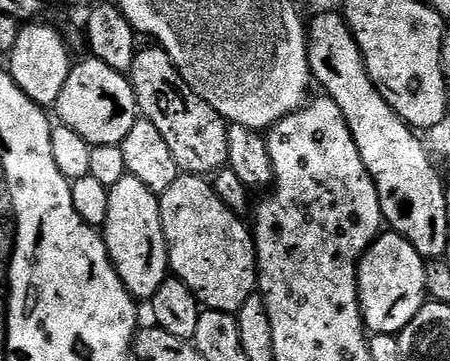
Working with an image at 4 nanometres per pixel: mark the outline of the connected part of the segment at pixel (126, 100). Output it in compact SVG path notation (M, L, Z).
M91 56L85 57L85 62L77 61L72 71L66 76L66 84L62 84L62 96L58 96L54 107L59 121L63 125L74 128L78 136L82 136L90 145L101 146L102 144L114 144L119 146L126 140L126 132L134 128L138 111L136 109L136 93L132 90L131 81L121 71L110 68L105 62Z

